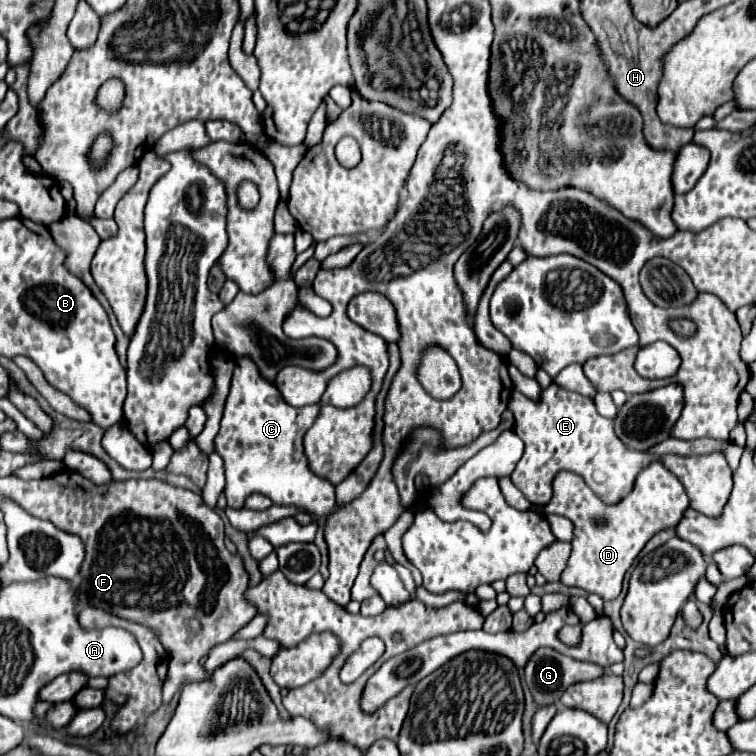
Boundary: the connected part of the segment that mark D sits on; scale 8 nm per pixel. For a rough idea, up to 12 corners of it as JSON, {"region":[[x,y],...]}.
{"region":[[658,462],[606,506],[554,478],[544,514],[574,524],[566,586],[618,598],[624,574],[690,498]]}

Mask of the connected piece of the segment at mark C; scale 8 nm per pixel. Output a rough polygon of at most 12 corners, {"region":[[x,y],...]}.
{"region":[[236,356],[214,452],[228,506],[250,494],[322,520],[336,486],[302,438],[318,404],[288,406]]}

